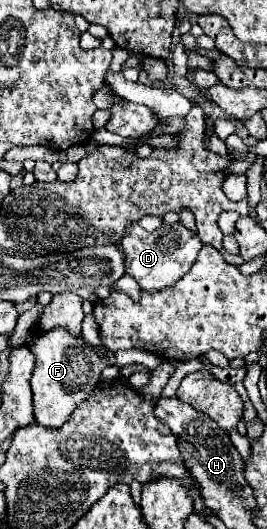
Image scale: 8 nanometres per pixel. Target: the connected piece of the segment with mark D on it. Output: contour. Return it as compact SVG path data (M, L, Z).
M180 221L174 225L162 223L156 231L146 231L138 223L130 223L124 231L124 237L120 241L122 251L126 255L126 273L132 275L142 289L146 291L158 291L166 285L174 285L178 277L190 271L192 261L196 259L200 251L200 237L196 231L190 231Z

